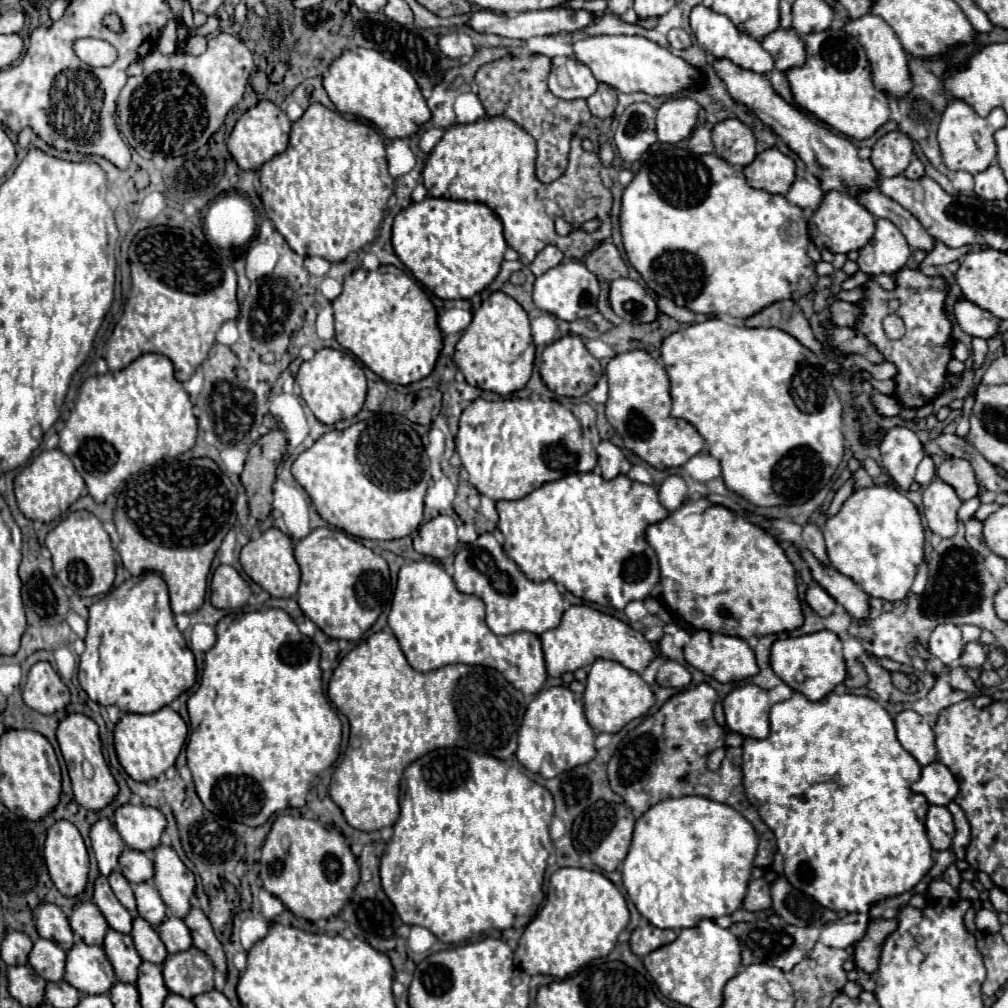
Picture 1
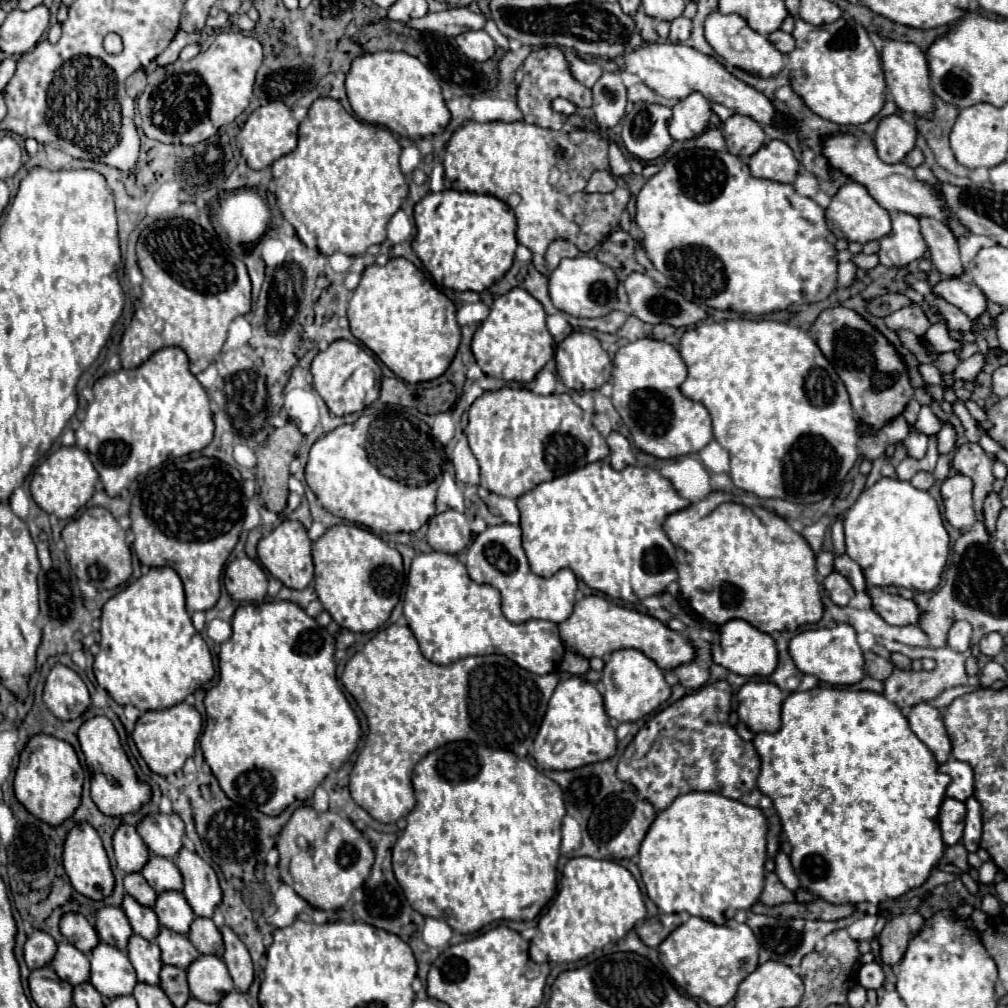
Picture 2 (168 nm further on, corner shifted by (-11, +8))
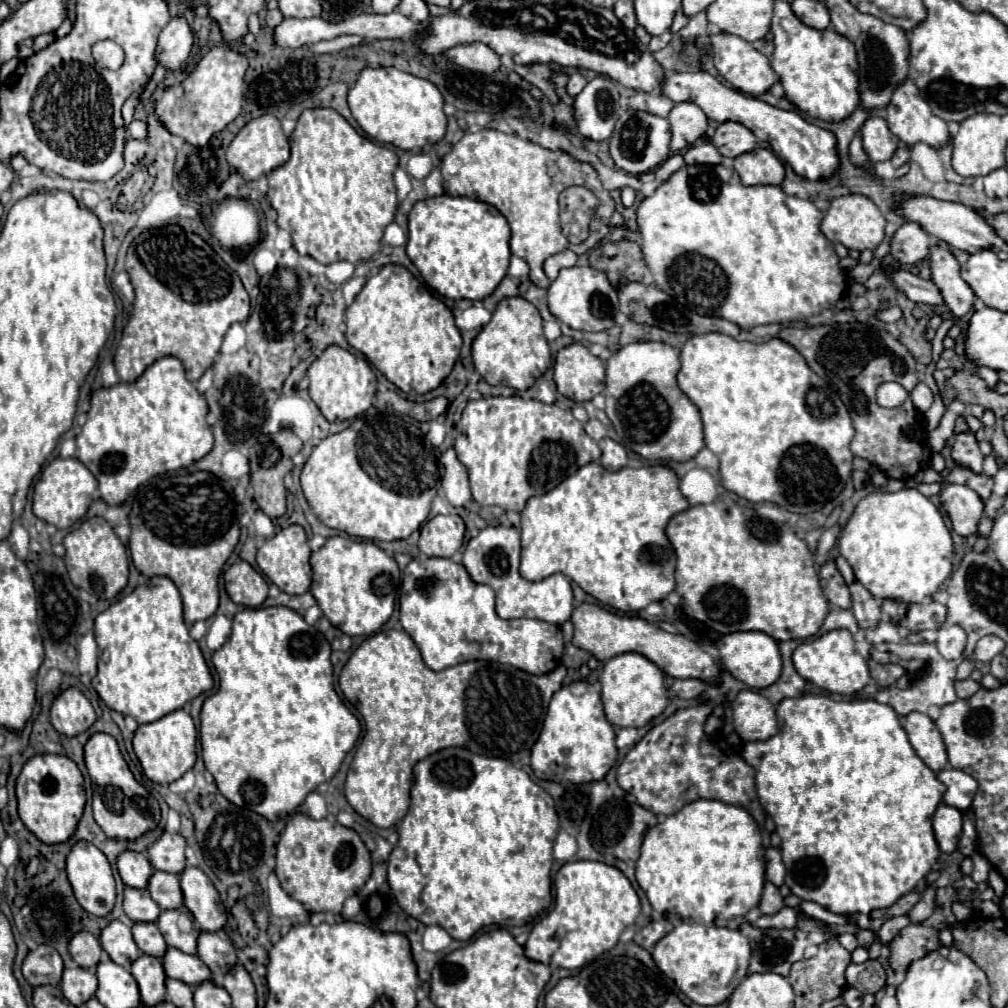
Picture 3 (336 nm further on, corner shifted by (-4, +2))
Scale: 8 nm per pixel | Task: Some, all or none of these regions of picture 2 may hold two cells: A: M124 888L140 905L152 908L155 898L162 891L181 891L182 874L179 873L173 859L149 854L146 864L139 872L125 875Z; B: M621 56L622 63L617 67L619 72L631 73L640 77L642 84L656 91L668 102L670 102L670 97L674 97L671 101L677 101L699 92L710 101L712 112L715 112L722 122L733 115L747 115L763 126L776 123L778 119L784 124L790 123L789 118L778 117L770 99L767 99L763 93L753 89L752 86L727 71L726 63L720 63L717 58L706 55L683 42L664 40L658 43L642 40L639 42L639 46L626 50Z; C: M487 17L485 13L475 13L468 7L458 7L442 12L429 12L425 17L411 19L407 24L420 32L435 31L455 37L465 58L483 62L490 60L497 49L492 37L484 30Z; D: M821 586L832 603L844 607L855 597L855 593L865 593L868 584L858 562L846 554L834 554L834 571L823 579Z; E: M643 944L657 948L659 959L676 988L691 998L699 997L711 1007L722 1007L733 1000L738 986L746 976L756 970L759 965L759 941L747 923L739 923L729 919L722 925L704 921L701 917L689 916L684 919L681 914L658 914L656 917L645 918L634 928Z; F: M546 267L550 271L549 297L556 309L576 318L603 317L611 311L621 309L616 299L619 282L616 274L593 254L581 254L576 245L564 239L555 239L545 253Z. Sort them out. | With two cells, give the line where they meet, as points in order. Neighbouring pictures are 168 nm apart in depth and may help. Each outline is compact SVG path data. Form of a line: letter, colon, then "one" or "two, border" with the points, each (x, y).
A: two, border (139, 872), (147, 883), (156, 894)
B: one
C: two, border (483, 28), (467, 29), (455, 38)
D: two, border (834, 571), (839, 572), (855, 592)
E: two, border (684, 919), (670, 934), (657, 948)
F: two, border (580, 254), (573, 257), (565, 257), (550, 272)

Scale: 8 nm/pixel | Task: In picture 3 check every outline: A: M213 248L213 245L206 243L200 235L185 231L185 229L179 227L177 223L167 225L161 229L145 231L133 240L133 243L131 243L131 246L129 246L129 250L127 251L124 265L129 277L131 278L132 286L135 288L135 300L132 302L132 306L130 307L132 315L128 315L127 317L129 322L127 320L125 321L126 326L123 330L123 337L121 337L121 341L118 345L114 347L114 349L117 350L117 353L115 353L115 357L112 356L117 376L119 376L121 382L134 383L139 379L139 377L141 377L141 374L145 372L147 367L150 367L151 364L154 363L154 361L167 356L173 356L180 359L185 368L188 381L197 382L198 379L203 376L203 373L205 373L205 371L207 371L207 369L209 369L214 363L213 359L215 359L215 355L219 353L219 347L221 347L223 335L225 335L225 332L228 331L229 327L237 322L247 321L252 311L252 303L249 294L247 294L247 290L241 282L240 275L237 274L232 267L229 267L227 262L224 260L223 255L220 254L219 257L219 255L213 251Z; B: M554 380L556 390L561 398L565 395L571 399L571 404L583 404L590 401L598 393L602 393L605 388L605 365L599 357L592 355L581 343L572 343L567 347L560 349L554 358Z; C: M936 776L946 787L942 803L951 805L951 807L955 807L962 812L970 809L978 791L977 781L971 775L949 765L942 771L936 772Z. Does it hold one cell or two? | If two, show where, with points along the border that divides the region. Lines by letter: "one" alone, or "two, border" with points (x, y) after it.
A: one
B: one
C: one

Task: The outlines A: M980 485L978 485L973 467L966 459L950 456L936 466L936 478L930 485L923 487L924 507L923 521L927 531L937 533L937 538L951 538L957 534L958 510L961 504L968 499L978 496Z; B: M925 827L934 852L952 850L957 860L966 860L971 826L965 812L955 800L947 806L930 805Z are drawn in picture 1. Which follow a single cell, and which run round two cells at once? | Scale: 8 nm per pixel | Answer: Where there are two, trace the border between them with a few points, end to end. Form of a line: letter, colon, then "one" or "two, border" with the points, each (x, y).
A: two, border (936, 478), (944, 480), (956, 492), (961, 502)
B: two, border (947, 806), (946, 808), (952, 817), (955, 829), (950, 849)

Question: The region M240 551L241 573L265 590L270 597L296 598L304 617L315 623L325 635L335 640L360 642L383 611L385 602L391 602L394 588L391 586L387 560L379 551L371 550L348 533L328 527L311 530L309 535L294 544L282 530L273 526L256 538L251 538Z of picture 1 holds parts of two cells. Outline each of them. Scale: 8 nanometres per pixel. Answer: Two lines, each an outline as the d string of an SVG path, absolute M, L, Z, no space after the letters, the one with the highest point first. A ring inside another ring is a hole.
M273 526L256 538L251 538L240 551L241 573L265 590L270 597L296 598L300 584L300 568L294 556L294 542L282 530Z
M328 527L311 530L309 535L294 544L294 556L300 568L300 584L296 601L304 617L315 623L325 635L335 640L360 642L383 611L385 602L391 602L394 588L391 586L387 560L379 551L371 550L348 533Z

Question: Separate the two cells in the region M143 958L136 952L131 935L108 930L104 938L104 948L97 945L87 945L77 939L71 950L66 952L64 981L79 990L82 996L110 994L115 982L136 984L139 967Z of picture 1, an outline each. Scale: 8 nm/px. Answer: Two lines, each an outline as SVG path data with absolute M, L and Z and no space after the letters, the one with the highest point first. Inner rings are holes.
M108 930L104 938L104 953L115 970L118 982L136 984L143 958L136 952L130 934Z
M77 939L71 950L66 952L64 981L79 990L82 996L110 994L112 985L118 982L115 970L104 953L104 948L97 945L87 945L83 940Z

